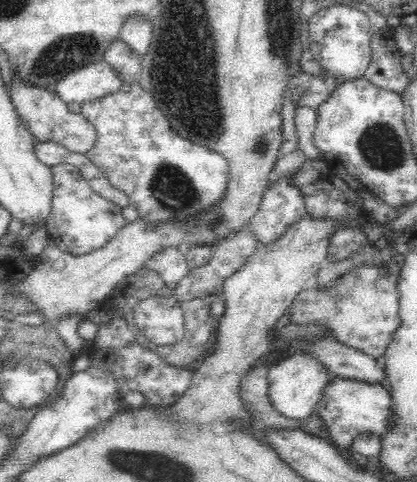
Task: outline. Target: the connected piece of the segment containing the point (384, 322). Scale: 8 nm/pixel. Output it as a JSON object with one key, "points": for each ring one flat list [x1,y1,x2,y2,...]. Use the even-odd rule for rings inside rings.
{"points":[[393,259,385,264,375,261,361,263,344,272,331,286,315,285,301,289,284,314,295,326,320,326,325,333,333,332,333,336,344,345,378,359,384,356,392,335,401,326,397,289,401,269]]}

